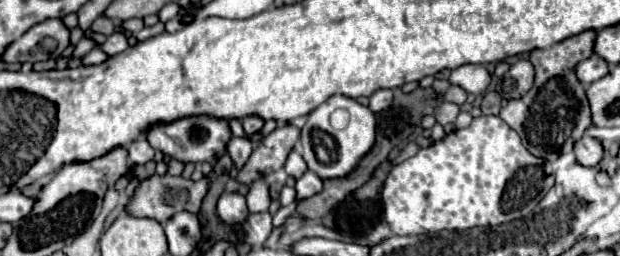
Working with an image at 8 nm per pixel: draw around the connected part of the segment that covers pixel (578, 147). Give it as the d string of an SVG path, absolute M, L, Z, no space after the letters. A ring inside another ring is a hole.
M583 137L575 143L575 157L577 157L577 163L579 165L585 165L585 167L595 167L601 157L603 157L603 147L597 139L593 137Z

